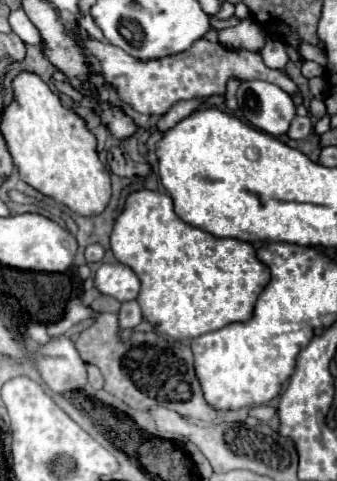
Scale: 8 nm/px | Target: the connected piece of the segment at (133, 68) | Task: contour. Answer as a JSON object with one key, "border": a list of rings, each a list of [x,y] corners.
{"border":[[[79,24],[71,30],[71,34],[75,38],[79,38],[83,48],[101,62],[101,74],[105,78],[105,84],[119,96],[121,102],[129,104],[133,110],[137,110],[141,114],[163,116],[179,100],[225,94],[225,84],[231,76],[237,76],[241,80],[265,80],[265,82],[277,84],[287,94],[297,92],[297,84],[285,72],[267,68],[259,54],[245,52],[245,50],[229,50],[219,42],[197,40],[185,52],[179,52],[179,54],[173,54],[167,58],[159,58],[159,60],[141,62],[137,58],[131,58],[129,54],[123,54],[123,50],[119,50],[117,46],[103,44],[99,40],[91,38]]]}

